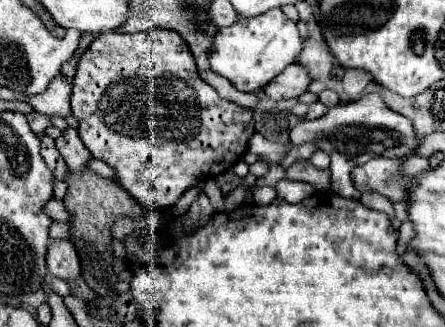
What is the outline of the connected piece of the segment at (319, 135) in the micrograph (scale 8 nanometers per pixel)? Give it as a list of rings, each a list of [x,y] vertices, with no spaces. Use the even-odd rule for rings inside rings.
[[[375,93],[357,101],[341,101],[315,121],[301,121],[289,129],[291,141],[297,145],[313,143],[331,157],[331,191],[347,199],[359,199],[361,193],[351,183],[351,171],[375,157],[405,157],[417,147],[413,125],[407,117],[391,111]]]

